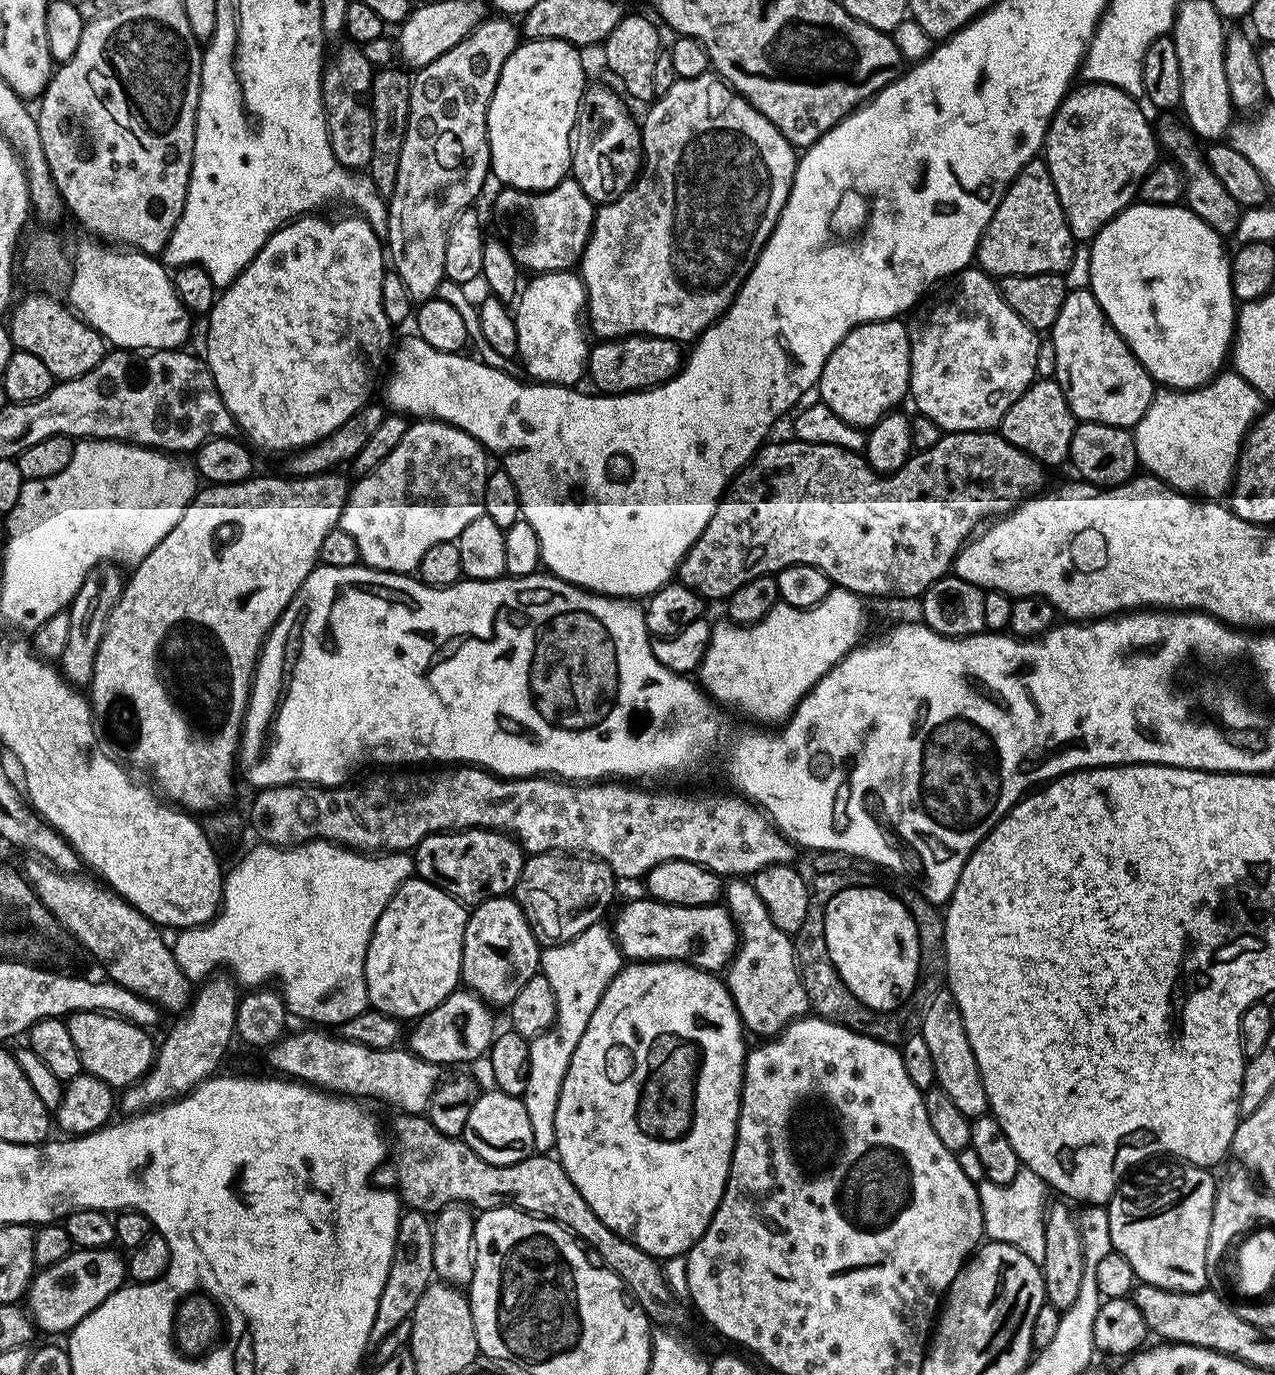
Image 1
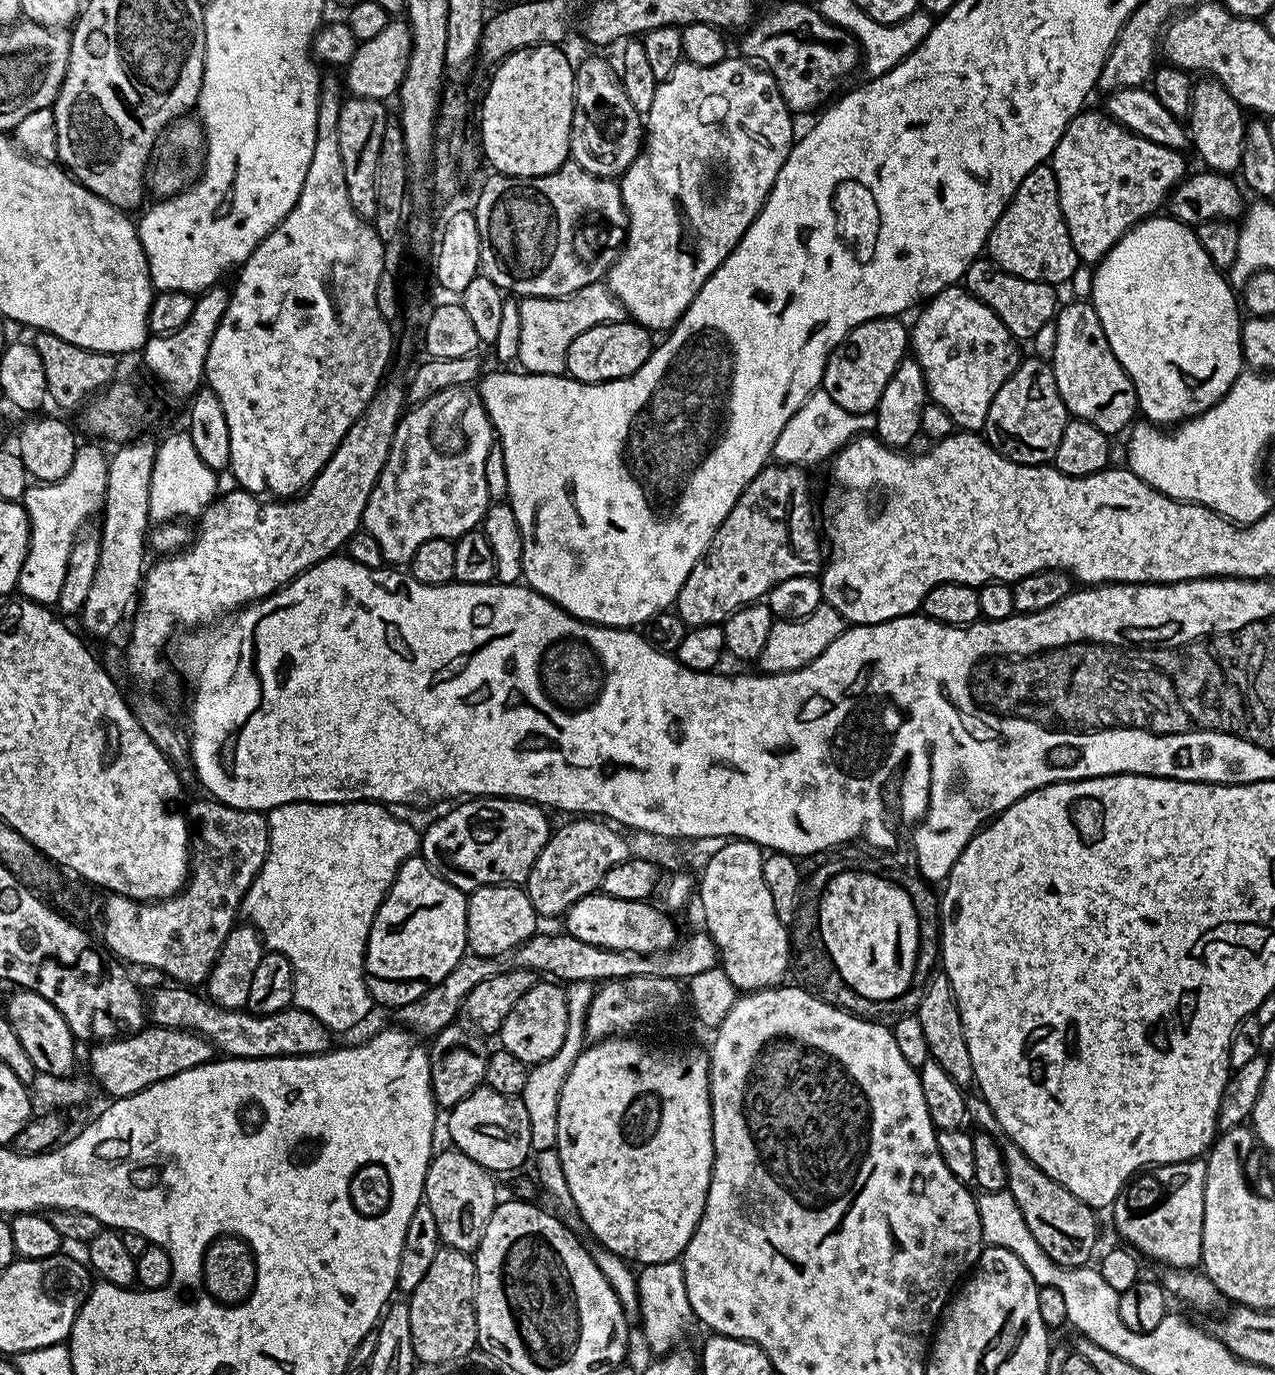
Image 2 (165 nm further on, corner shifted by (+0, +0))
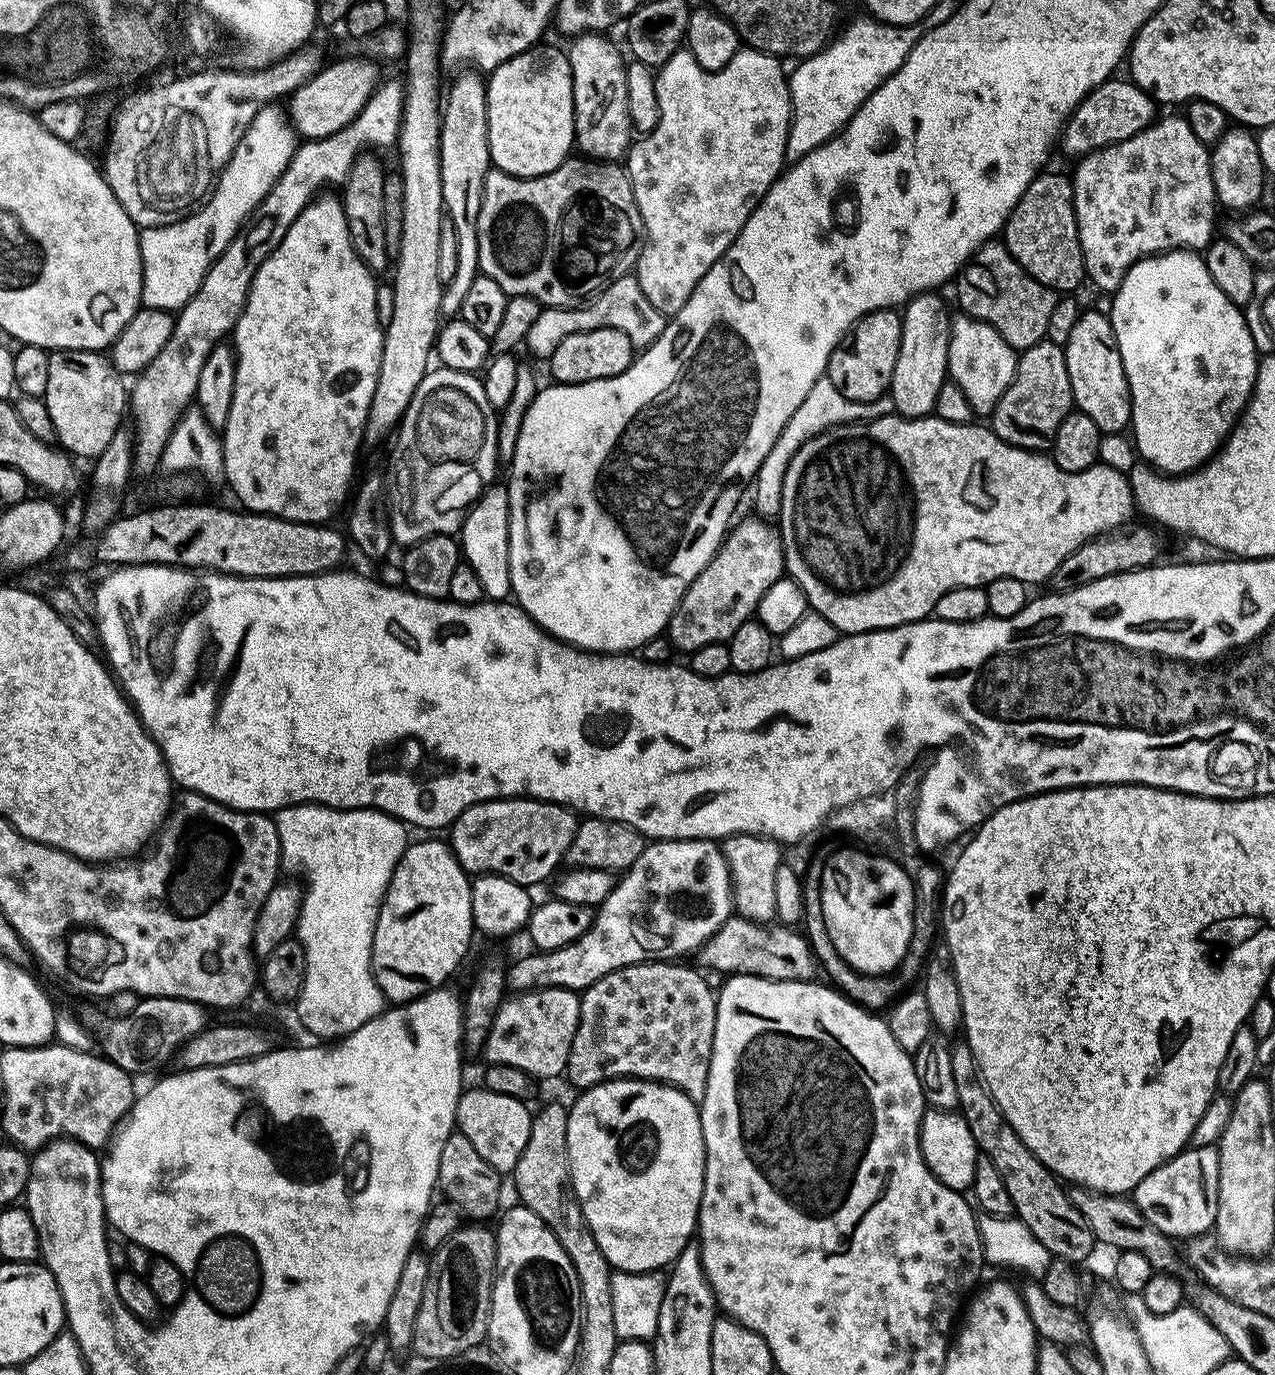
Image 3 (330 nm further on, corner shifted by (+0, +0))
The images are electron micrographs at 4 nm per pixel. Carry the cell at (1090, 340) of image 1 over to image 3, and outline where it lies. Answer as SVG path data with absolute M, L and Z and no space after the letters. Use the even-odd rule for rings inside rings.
M1081 311L1078 322L1074 322L1074 330L1070 330L1070 338L1062 347L1066 358L1066 374L1070 374L1073 405L1094 418L1094 426L1098 426L1101 433L1123 433L1132 419L1132 395L1128 393L1128 379L1114 338L1111 319L1105 313L1103 316L1100 312Z

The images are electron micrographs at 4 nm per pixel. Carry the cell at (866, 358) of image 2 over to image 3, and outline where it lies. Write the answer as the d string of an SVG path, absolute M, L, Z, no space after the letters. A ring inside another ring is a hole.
M879 308L876 312L866 314L830 354L827 379L832 380L834 386L838 386L838 390L851 400L873 400L885 395L894 374L902 332L899 311Z

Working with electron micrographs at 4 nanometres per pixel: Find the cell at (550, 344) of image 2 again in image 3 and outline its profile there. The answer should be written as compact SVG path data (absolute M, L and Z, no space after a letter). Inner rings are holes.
M629 274L618 278L613 284L609 284L599 295L589 299L583 306L574 308L543 307L538 318L534 320L534 326L530 326L526 348L529 348L536 356L550 358L554 354L554 350L558 350L558 346L562 346L563 340L570 338L570 334L582 334L599 328L613 328L622 330L622 334L626 334L626 338L630 338L633 349L643 350L658 339L665 323L664 313L657 310L654 302L650 302L650 298L646 298L646 294L642 294L642 286L638 286L635 275Z

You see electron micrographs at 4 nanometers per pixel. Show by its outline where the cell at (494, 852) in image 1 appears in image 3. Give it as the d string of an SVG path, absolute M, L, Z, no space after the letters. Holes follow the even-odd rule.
M483 800L480 804L471 804L450 825L450 847L469 874L492 873L505 876L515 884L533 886L542 883L548 875L551 877L561 867L560 860L562 864L568 855L570 842L574 842L577 823L578 816L573 809L550 804L547 800Z

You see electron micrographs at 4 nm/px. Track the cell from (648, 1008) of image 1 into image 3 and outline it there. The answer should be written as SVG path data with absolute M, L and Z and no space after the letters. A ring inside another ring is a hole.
M621 1076L614 1080L603 1080L592 1088L585 1088L580 1096L568 1108L566 1126L566 1146L568 1147L568 1173L572 1176L572 1189L588 1229L594 1234L602 1254L609 1265L618 1272L655 1272L664 1270L676 1261L679 1254L697 1235L700 1219L700 1203L704 1189L704 1139L702 1122L697 1101L688 1097L682 1090L668 1084L659 1084L656 1080L637 1080L634 1076Z

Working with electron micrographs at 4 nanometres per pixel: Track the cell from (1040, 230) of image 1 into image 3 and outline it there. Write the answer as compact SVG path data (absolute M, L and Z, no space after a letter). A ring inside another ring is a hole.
M1045 171L1030 182L1030 186L1016 203L1002 229L1002 243L1015 260L1038 282L1060 294L1072 294L1080 283L1085 283L1084 259L1080 249L1080 235L1076 229L1076 208L1072 204L1072 182L1067 175Z

